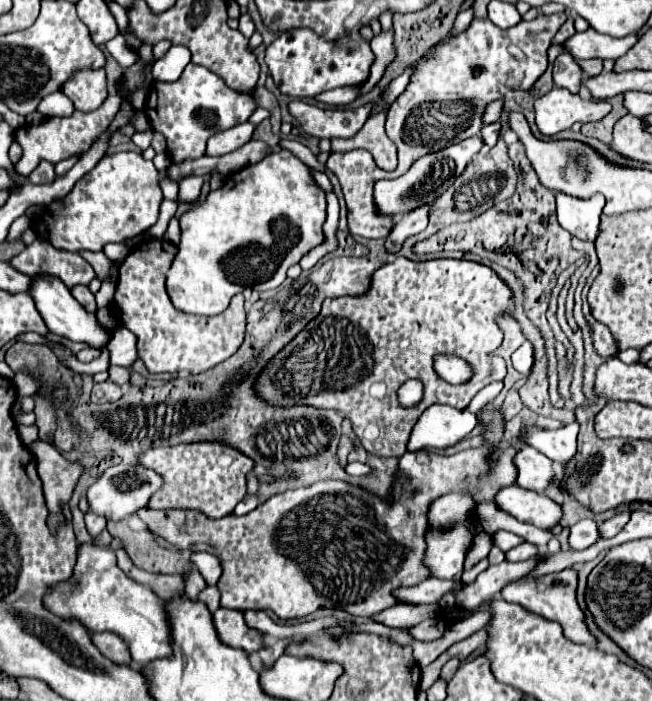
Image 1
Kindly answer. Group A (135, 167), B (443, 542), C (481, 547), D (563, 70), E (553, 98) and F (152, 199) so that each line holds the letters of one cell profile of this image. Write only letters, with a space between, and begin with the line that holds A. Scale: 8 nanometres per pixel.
A F
B
C
D
E

